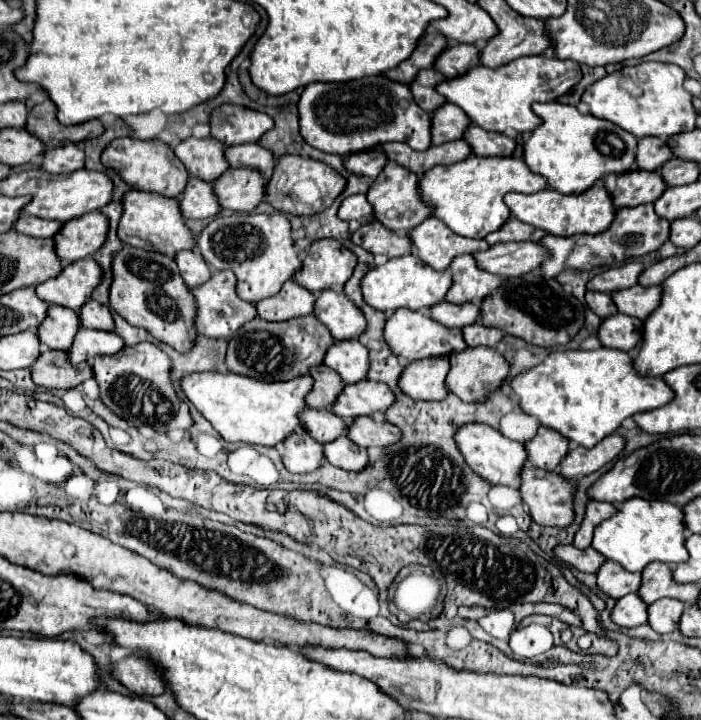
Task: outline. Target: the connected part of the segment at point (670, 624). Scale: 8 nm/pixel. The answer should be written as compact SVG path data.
M661 598L647 606L647 622L659 634L673 632L677 630L677 620L681 612L683 612L683 602L675 598Z

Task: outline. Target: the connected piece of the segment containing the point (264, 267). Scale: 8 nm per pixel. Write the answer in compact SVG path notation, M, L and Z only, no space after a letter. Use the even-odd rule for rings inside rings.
M279 212L217 216L199 234L197 248L211 270L233 270L237 276L237 296L251 304L277 294L283 282L301 268L301 260L293 250L291 224Z

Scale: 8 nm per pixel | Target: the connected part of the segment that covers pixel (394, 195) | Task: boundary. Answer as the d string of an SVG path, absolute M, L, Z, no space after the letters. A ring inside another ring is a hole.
M387 162L387 168L373 180L373 184L369 186L369 192L367 192L367 200L373 206L375 220L393 232L399 232L399 230L407 232L409 228L417 226L421 220L425 220L429 216L429 208L419 200L417 182L419 182L419 178L413 172L405 170L397 162ZM391 210L395 212L395 216L389 214Z

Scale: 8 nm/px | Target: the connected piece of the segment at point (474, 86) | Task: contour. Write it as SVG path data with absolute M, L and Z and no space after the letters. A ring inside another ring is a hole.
M523 56L499 68L487 68L483 64L471 66L465 74L449 78L437 84L437 92L447 102L459 106L473 124L483 130L501 134L531 132L539 120L531 110L533 102L553 102L557 96L569 92L581 80L581 68L573 60L559 60L555 56Z

